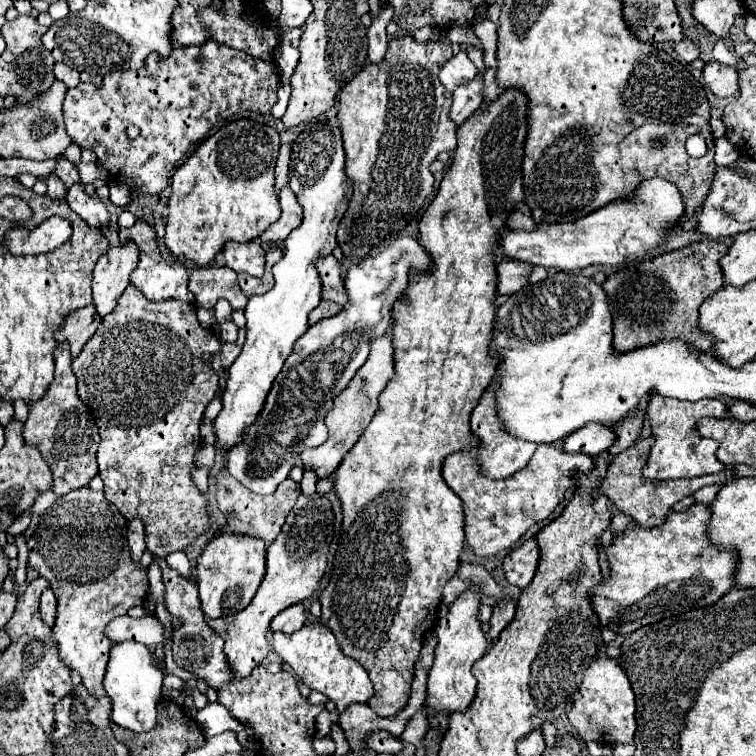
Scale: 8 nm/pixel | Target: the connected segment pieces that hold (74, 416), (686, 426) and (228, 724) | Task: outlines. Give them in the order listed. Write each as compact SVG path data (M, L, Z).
M58 344L54 352L56 360L56 376L46 392L46 396L30 406L28 420L24 424L24 440L32 446L36 446L50 466L54 474L54 486L52 492L56 496L64 496L70 490L88 486L88 482L98 474L98 462L96 462L96 448L100 442L98 426L94 424L94 418L90 416L90 410L86 404L78 398L76 392L76 376L70 370L72 358L68 344Z
M654 394L648 402L648 420L654 436L654 446L650 450L650 456L646 460L646 466L642 468L644 480L660 482L660 480L674 480L674 478L692 478L692 476L704 476L704 474L716 474L724 470L716 458L718 444L714 440L700 438L694 430L700 418L726 418L728 408L724 402L716 398L704 398L700 402L684 402L676 398L664 398Z
M208 704L204 710L196 714L196 722L206 738L226 732L226 730L236 732L236 736L240 738L240 744L244 746L244 752L248 752L248 736L246 736L244 726L238 720L234 720L222 704Z

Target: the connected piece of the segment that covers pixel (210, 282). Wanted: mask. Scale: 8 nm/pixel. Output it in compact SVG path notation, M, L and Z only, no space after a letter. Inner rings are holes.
M196 268L190 272L188 290L194 294L196 308L214 308L218 298L226 298L232 308L244 308L248 298L238 288L236 272L230 268Z

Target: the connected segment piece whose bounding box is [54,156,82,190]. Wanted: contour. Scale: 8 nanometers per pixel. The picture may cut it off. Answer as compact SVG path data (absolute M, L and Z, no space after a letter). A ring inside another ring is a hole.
M58 158L58 166L56 166L56 170L54 170L56 174L58 174L58 178L64 182L64 186L66 186L66 190L72 186L72 184L80 184L82 180L80 180L80 176L78 176L78 170L76 170L76 166L74 164L70 164L66 158Z

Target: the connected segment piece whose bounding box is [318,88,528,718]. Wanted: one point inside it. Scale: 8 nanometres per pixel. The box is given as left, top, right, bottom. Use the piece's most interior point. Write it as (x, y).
(382, 600)

